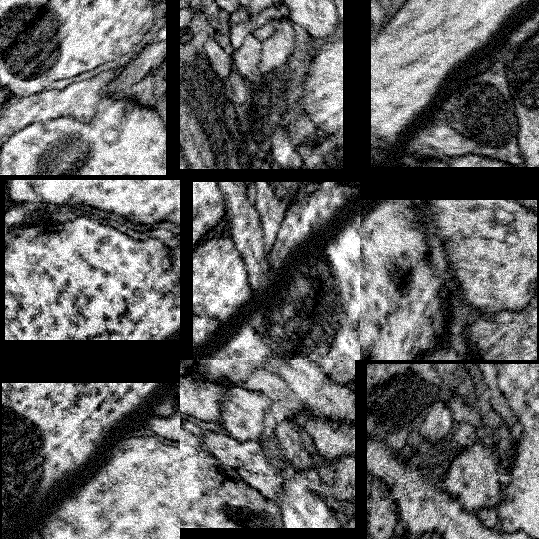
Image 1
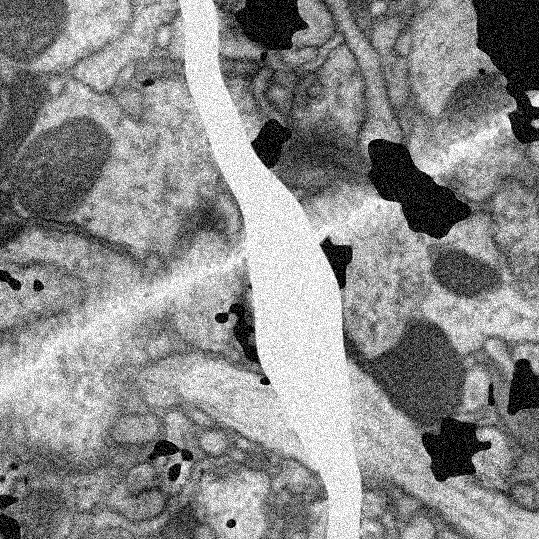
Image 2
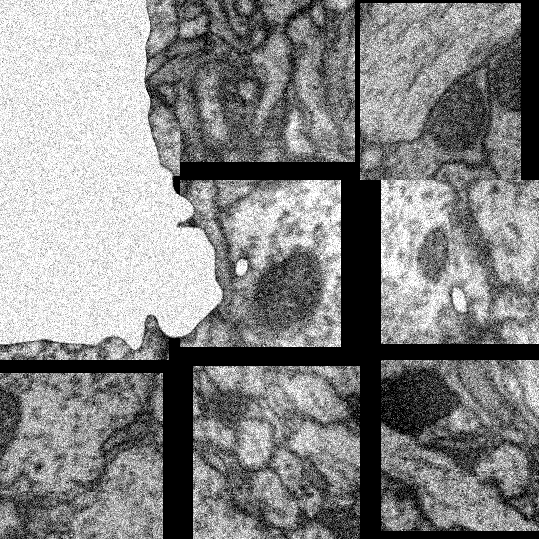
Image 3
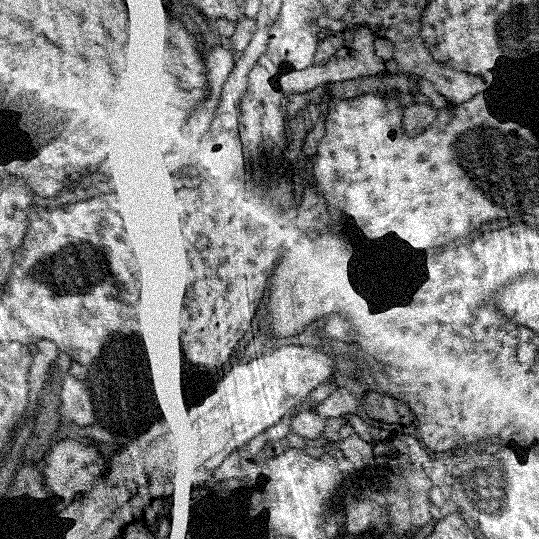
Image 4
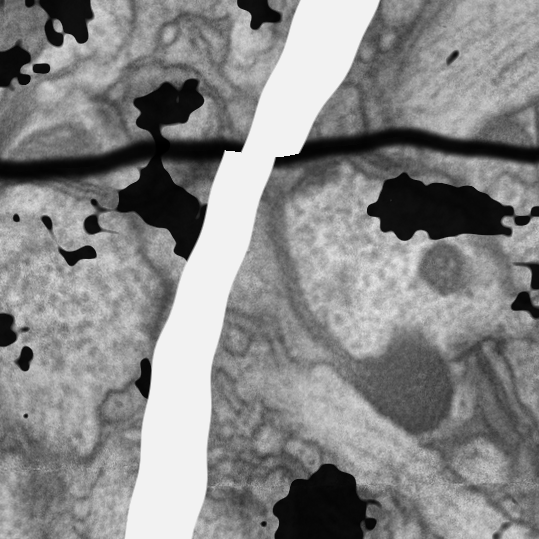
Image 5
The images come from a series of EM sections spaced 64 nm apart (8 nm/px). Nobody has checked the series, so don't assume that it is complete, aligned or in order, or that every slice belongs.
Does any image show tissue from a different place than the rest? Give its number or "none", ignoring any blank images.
none

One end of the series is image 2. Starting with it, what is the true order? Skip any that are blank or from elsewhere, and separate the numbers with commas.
2, 4, 5, 3, 1

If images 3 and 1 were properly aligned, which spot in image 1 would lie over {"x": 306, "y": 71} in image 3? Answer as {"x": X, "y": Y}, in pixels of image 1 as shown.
{"x": 282, "y": 78}

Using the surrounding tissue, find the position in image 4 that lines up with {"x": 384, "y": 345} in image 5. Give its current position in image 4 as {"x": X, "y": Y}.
{"x": 185, "y": 355}

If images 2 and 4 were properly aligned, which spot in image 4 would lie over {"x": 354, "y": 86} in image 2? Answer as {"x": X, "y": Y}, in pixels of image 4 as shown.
{"x": 247, "y": 105}

